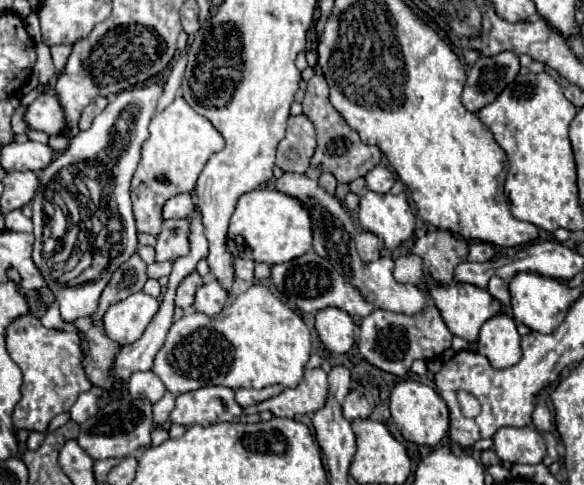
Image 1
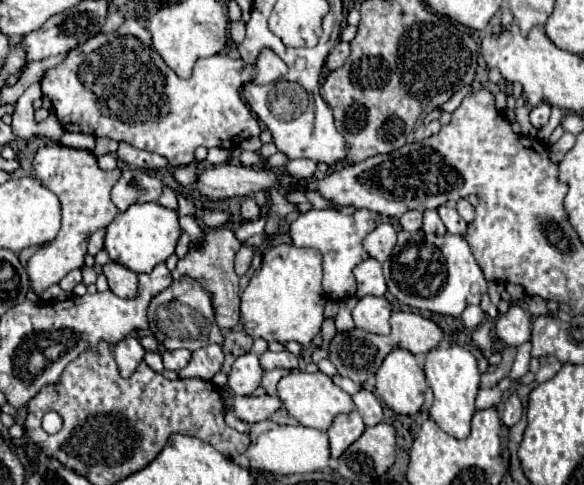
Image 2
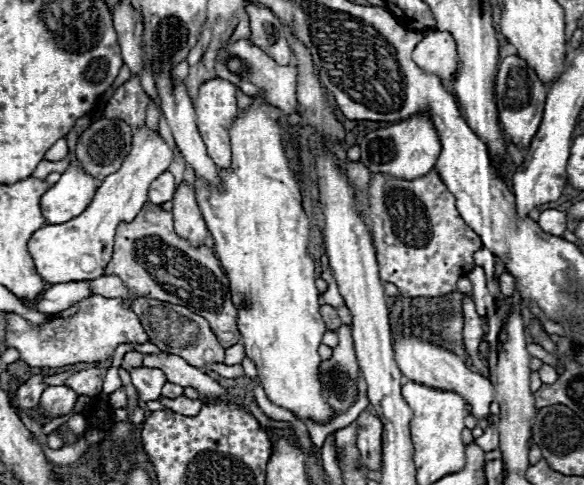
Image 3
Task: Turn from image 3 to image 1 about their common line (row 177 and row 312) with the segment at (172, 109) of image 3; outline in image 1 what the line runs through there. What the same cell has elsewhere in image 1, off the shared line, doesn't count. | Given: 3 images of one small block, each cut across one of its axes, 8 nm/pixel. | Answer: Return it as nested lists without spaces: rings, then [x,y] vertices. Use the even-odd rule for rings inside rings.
[[[216,280],[198,288],[194,298],[194,310],[206,316],[216,316],[226,304],[228,304],[228,294]]]

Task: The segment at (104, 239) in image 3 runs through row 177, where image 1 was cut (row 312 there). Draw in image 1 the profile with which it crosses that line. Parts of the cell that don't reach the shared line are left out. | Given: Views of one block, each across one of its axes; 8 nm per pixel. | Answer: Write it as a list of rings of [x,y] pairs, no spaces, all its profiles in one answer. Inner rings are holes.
[[[136,292],[112,306],[104,316],[104,332],[120,346],[136,342],[160,310],[160,300]]]

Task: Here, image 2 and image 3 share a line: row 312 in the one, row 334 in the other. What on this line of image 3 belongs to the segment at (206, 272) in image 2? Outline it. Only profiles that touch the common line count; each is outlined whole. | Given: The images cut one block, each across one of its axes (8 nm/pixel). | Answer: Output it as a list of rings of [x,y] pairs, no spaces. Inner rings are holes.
[[[146,204],[132,222],[122,222],[122,232],[116,232],[114,254],[104,276],[118,276],[124,286],[128,286],[132,298],[156,298],[190,308],[194,314],[204,316],[224,348],[234,346],[240,338],[236,328],[238,310],[230,300],[228,278],[218,258],[208,246],[192,248],[182,240],[174,232],[172,212],[162,210],[158,204]]]

